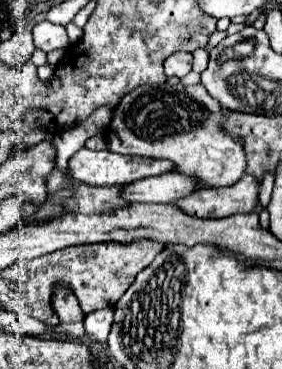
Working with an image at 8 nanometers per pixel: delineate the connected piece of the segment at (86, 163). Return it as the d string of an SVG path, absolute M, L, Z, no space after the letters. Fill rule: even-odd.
M83 147L69 159L67 175L81 181L81 183L87 183L87 185L125 185L125 183L133 183L133 181L143 179L143 177L169 173L171 169L173 169L173 165L169 161L153 161L153 159L145 159L145 157L117 155L117 153L111 153L107 149L89 151L87 147Z

